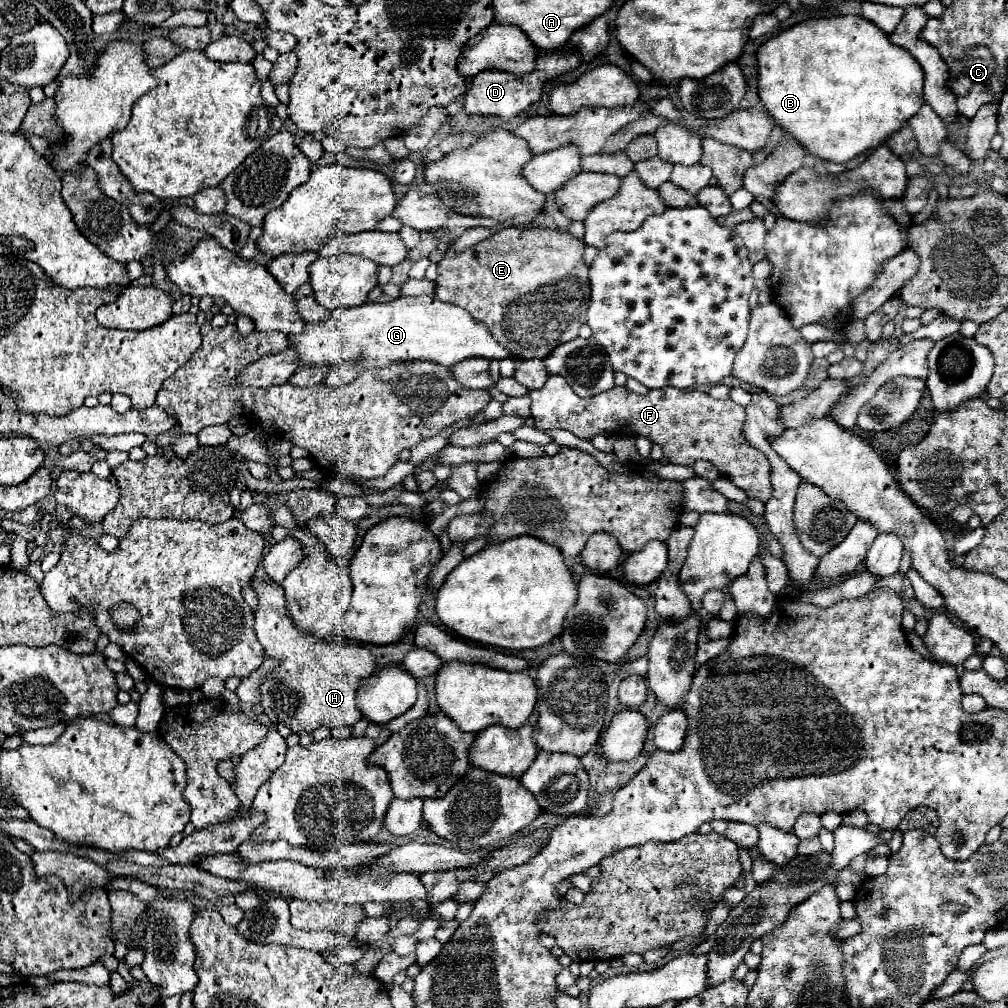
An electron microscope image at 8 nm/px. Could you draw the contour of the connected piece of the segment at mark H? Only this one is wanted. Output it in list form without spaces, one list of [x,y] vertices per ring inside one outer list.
[[[252,580],[252,588],[258,596],[254,632],[266,656],[272,656],[272,660],[278,662],[278,666],[268,672],[260,684],[260,704],[270,720],[286,724],[296,734],[312,732],[318,726],[336,728],[356,724],[362,716],[356,706],[356,690],[364,678],[374,674],[374,656],[362,644],[320,640],[310,632],[296,628],[294,620],[286,614],[288,610],[282,586]]]

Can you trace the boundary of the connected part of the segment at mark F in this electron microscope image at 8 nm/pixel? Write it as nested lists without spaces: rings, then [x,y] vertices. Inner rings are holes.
[[[548,376],[544,388],[532,390],[532,418],[538,430],[564,428],[582,440],[592,440],[598,434],[608,436],[644,436],[658,444],[664,458],[672,464],[694,466],[696,460],[710,460],[720,476],[742,488],[750,498],[768,502],[772,498],[768,458],[752,448],[742,436],[744,408],[732,400],[714,400],[706,392],[682,388],[652,388],[648,394],[634,394],[614,386],[604,394],[580,398],[562,376]]]

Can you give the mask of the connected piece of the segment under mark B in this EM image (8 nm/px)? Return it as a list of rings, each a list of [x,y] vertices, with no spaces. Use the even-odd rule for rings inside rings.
[[[862,16],[812,18],[794,24],[766,40],[758,52],[758,94],[766,112],[790,132],[816,158],[848,162],[864,150],[876,148],[890,134],[900,130],[924,104],[920,64],[900,46],[894,46],[876,24]]]

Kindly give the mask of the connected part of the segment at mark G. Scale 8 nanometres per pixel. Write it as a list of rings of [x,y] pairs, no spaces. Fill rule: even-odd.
[[[434,296],[418,298],[396,298],[390,302],[366,302],[354,308],[332,310],[332,318],[324,324],[306,324],[306,330],[300,336],[288,336],[290,344],[300,354],[300,364],[344,364],[360,360],[364,370],[384,366],[394,360],[432,360],[446,368],[456,366],[458,362],[482,356],[488,360],[514,360],[522,358],[506,352],[488,328],[474,320],[464,308],[440,302]]]

